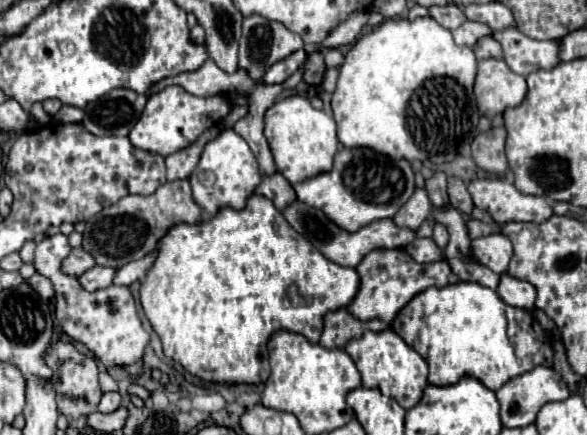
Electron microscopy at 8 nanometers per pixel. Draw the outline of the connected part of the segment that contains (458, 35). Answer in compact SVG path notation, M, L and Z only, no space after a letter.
M465 20L457 30L453 30L453 38L459 46L473 46L481 36L489 36L491 28L481 22Z

